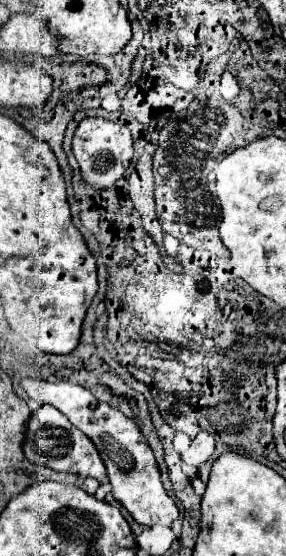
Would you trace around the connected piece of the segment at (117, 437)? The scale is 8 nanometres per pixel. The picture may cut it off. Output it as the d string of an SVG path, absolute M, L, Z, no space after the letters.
M24 377L20 381L20 387L30 395L30 399L40 403L50 403L58 411L62 411L74 427L78 427L82 433L86 433L92 443L96 445L108 475L110 483L114 487L112 495L116 501L124 505L124 509L144 527L152 525L172 525L178 517L178 505L174 499L164 491L160 481L160 469L154 459L154 453L144 439L140 427L136 427L134 419L128 419L122 411L116 407L110 407L108 403L98 401L88 389L74 385L74 383L48 383L34 377Z

